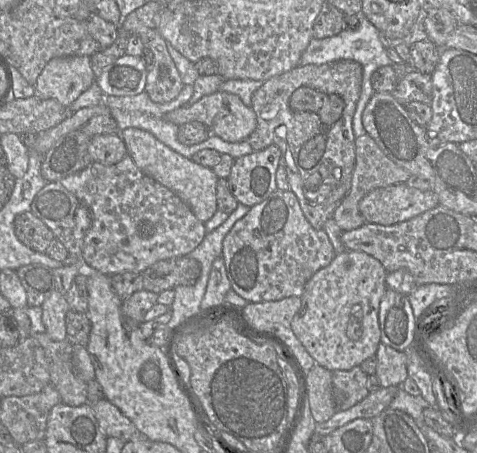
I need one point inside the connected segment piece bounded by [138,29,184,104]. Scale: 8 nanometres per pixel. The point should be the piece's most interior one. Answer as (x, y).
(163, 84)

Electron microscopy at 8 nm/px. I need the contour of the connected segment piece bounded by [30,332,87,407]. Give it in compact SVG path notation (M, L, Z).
M45 332L31 334L30 336L34 336L45 351L50 374L49 384L52 384L58 391L61 402L71 407L87 403L87 382L78 378L72 368L73 345L68 340L54 341Z

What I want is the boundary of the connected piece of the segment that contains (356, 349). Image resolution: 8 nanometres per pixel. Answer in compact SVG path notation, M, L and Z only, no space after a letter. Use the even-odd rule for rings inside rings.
M345 250L336 254L332 262L319 269L305 284L301 308L291 321L291 329L315 362L325 369L351 370L376 354L381 342L379 308L387 289L387 271L371 255L362 251Z

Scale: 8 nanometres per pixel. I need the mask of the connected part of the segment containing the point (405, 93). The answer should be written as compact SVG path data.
M413 69L400 78L392 94L404 106L410 102L422 102L430 105L432 101L431 75Z

